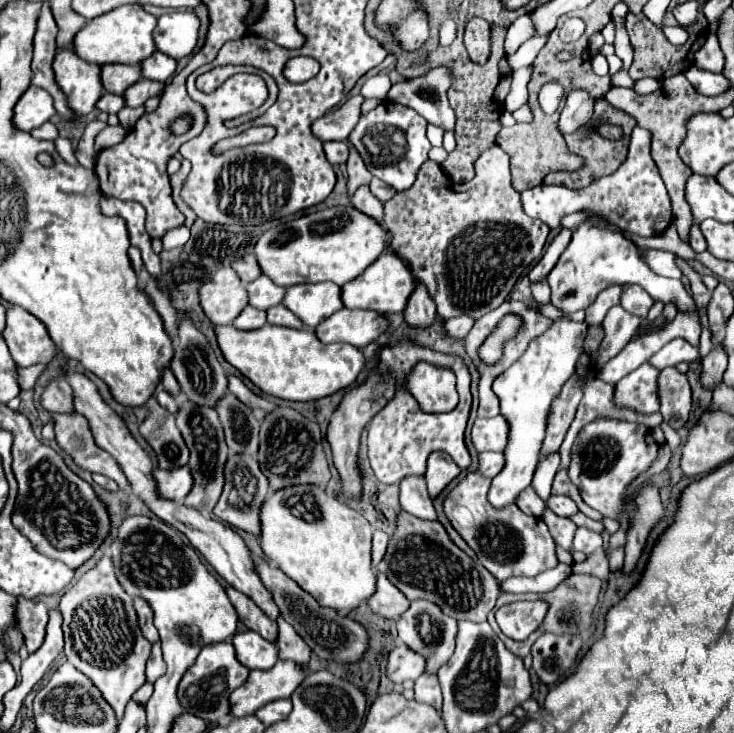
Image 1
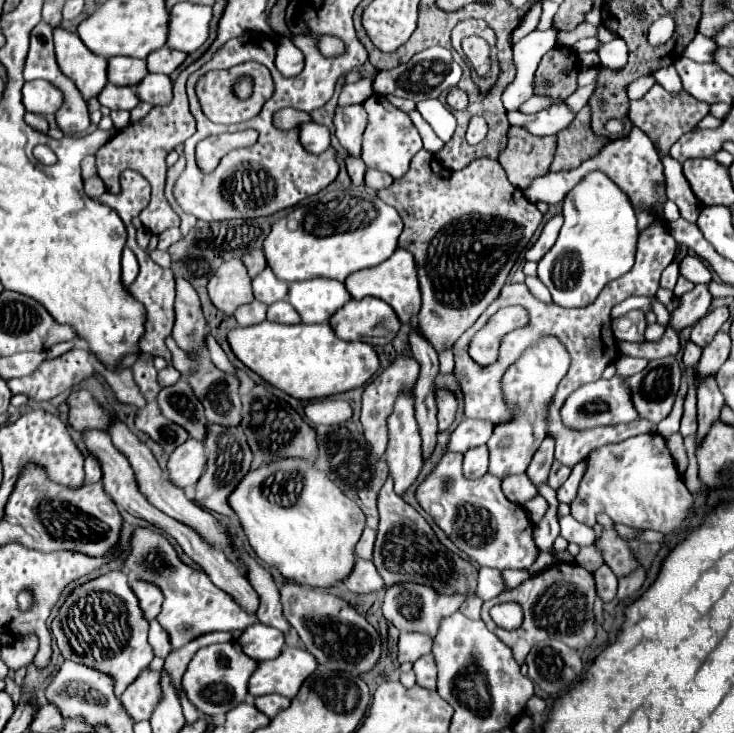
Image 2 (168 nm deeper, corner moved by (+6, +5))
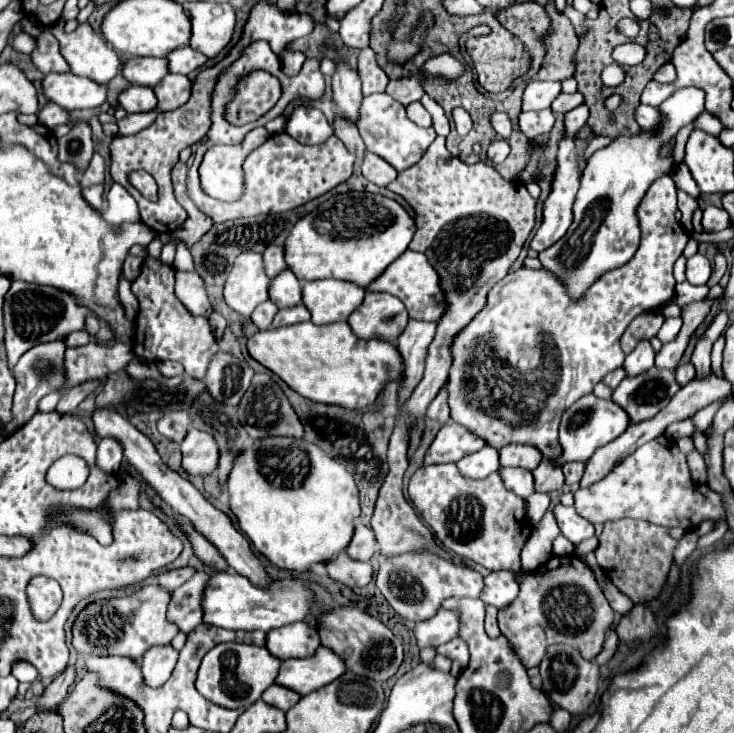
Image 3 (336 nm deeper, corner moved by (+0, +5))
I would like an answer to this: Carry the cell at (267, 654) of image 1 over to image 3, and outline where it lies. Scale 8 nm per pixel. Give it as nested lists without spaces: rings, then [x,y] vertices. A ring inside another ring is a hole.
[[[303,622],[287,624],[279,630],[271,630],[265,640],[267,650],[283,660],[283,658],[305,658],[315,652],[319,646],[319,636],[315,628],[309,628]]]

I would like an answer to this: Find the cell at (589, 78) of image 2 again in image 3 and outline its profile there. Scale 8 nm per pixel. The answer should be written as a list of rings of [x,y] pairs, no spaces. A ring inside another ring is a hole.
[[[561,92],[555,100],[553,100],[553,104],[551,104],[551,110],[553,112],[561,112],[561,114],[565,114],[565,112],[569,112],[569,110],[573,110],[573,108],[577,108],[581,102],[584,101],[583,94],[581,92],[573,92],[573,94],[567,94],[567,92]]]

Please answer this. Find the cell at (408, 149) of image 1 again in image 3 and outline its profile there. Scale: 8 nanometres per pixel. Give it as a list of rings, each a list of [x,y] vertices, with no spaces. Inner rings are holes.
[[[371,94],[363,98],[363,114],[357,128],[367,150],[381,156],[397,172],[403,172],[413,164],[417,164],[437,136],[433,128],[421,128],[415,122],[411,122],[405,114],[405,108],[399,102],[395,102],[389,94]]]

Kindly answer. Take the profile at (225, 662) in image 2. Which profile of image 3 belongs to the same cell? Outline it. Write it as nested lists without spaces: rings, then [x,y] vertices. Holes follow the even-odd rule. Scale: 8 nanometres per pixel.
[[[225,642],[225,644],[217,644],[213,650],[207,652],[207,656],[199,666],[195,686],[203,698],[207,698],[217,706],[231,708],[231,710],[247,708],[261,698],[265,688],[273,684],[279,666],[281,660],[273,658],[263,646]]]

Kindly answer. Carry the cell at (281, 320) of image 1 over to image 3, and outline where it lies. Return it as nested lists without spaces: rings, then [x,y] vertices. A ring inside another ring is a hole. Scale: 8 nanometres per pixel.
[[[297,304],[297,306],[291,306],[291,308],[281,308],[281,310],[275,314],[273,328],[297,324],[297,322],[307,322],[309,318],[311,318],[311,316],[309,316],[309,310],[307,310],[303,304]]]

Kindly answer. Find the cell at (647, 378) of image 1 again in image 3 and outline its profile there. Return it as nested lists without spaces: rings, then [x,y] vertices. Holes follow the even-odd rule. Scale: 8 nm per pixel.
[[[593,392],[581,396],[575,402],[575,406],[569,406],[563,414],[563,420],[561,420],[561,426],[559,426],[559,442],[563,446],[563,456],[555,458],[555,462],[559,462],[559,464],[561,462],[571,462],[571,460],[587,462],[599,446],[603,446],[603,444],[615,440],[617,436],[621,436],[627,430],[629,424],[631,424],[631,418],[613,400],[597,398]]]

